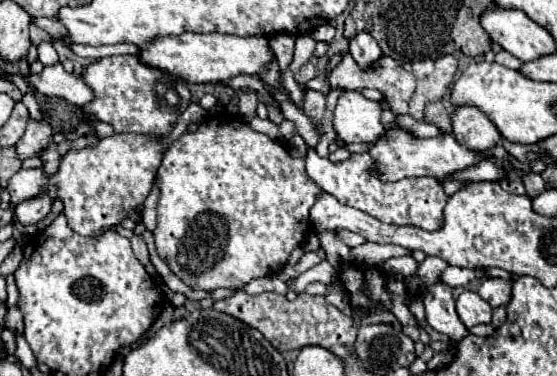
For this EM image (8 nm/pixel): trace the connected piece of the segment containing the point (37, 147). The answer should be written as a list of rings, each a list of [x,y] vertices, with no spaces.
[[[42,112],[42,120],[28,118],[26,132],[20,138],[20,142],[16,144],[16,156],[20,160],[32,158],[32,156],[42,156],[44,148],[52,142],[52,136],[54,136],[54,130],[50,126],[46,112]]]

